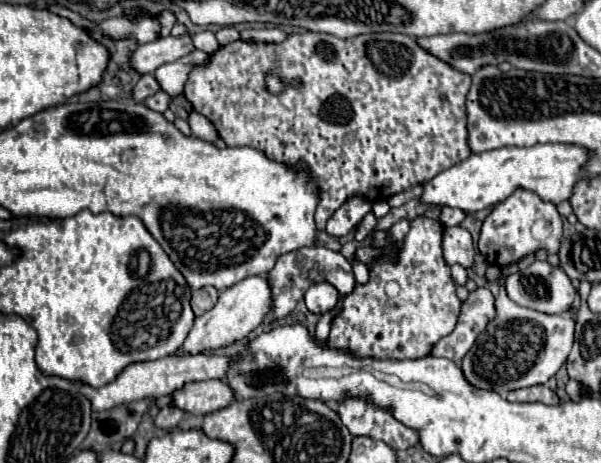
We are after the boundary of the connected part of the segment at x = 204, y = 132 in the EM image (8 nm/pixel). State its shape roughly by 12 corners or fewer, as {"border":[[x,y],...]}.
{"border":[[189,115],[193,137],[215,143],[219,139],[207,117]]}

